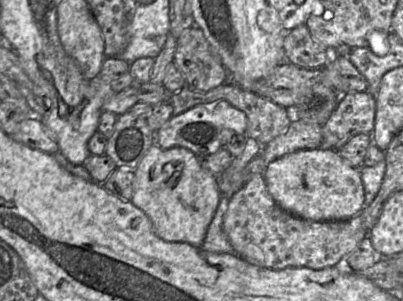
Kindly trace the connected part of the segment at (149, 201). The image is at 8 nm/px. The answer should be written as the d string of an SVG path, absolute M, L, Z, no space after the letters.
M154 143L134 170L134 192L130 201L149 217L155 233L160 238L202 247L207 229L221 199L217 176L206 171L201 166L199 157L192 151L184 147L162 148Z

